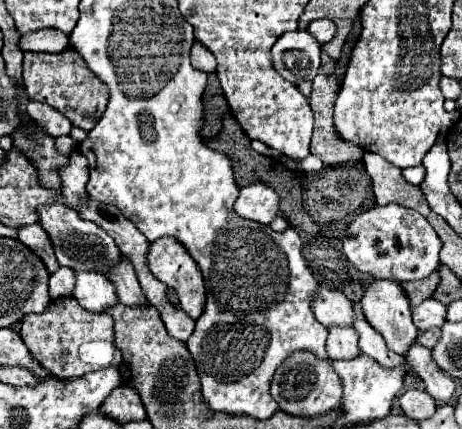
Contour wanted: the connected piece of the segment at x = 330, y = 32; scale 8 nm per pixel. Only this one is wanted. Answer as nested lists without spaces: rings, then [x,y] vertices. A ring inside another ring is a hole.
[[[318,19],[318,21],[314,21],[314,23],[308,27],[308,31],[310,31],[314,37],[318,37],[320,43],[328,43],[328,41],[334,39],[336,25],[334,25],[334,21],[330,21],[330,19]]]

